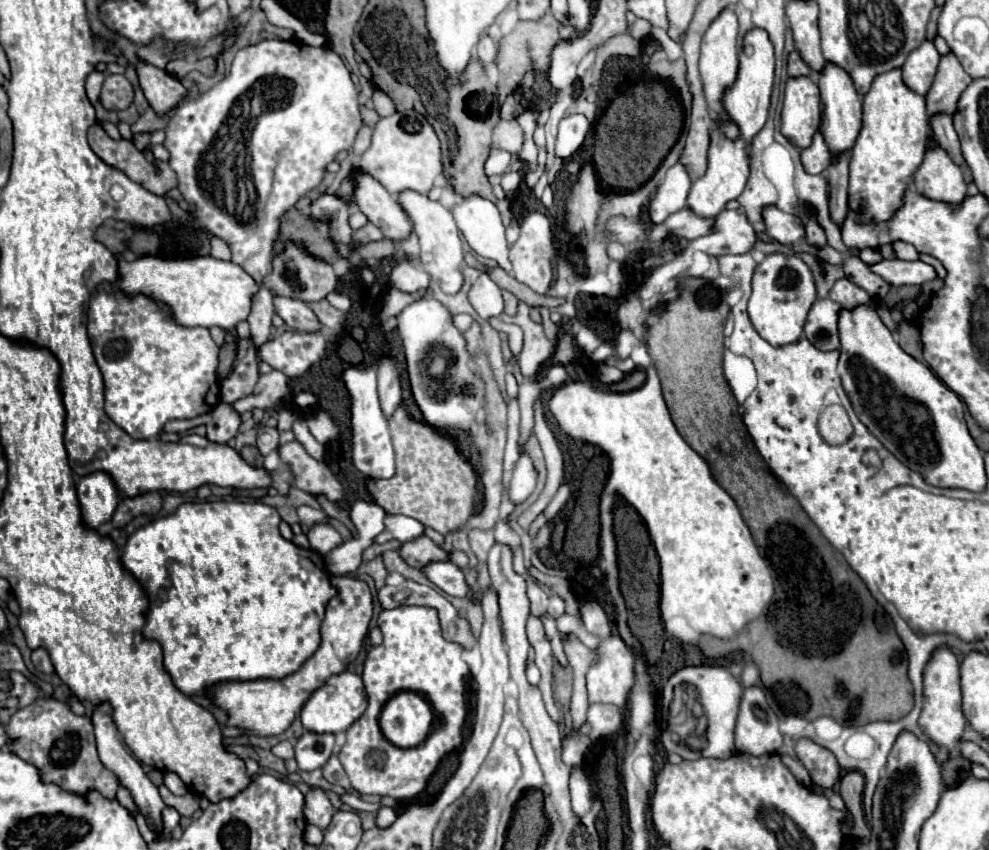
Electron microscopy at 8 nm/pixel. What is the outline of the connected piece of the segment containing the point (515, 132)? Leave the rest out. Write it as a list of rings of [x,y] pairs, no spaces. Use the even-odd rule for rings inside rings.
[[[499,124],[493,134],[493,146],[507,150],[509,154],[519,154],[523,140],[525,138],[519,124]]]

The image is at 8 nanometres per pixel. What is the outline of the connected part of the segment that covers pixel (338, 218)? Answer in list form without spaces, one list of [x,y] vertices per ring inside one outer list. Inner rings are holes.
[[[321,196],[313,202],[311,206],[315,216],[329,216],[329,230],[331,230],[331,238],[333,240],[341,240],[341,234],[345,232],[345,228],[349,230],[347,224],[347,212],[349,212],[349,204],[343,202],[337,196]]]

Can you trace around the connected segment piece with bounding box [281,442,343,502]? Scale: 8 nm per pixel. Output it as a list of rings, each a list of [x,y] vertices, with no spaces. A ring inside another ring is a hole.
[[[289,442],[281,446],[281,462],[289,464],[289,468],[293,470],[297,488],[313,496],[323,494],[333,502],[343,498],[343,486],[333,476],[329,466],[325,462],[317,462],[315,458],[311,458],[299,442]]]

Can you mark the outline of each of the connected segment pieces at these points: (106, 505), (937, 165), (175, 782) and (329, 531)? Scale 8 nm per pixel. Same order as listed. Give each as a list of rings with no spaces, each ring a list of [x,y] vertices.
[[[103,470],[81,478],[77,484],[77,496],[83,510],[83,520],[91,528],[99,528],[103,522],[111,520],[119,504],[117,486],[113,478]]]
[[[941,148],[927,150],[913,184],[921,196],[949,206],[961,206],[967,198],[967,184],[961,168]]]
[[[165,772],[165,786],[167,786],[173,794],[177,794],[177,796],[181,796],[181,794],[187,792],[187,786],[183,784],[183,780],[181,780],[175,772]]]
[[[315,524],[307,536],[309,536],[311,548],[317,550],[319,554],[327,554],[329,550],[343,544],[341,534],[331,524]]]

